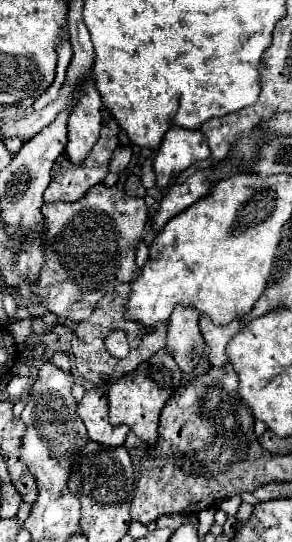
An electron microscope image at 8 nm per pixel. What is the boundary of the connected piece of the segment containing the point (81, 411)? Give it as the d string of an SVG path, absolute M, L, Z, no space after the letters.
M86 390L78 404L78 416L86 424L88 436L94 442L106 446L122 446L128 434L128 426L112 426L108 422L108 400L100 390Z

